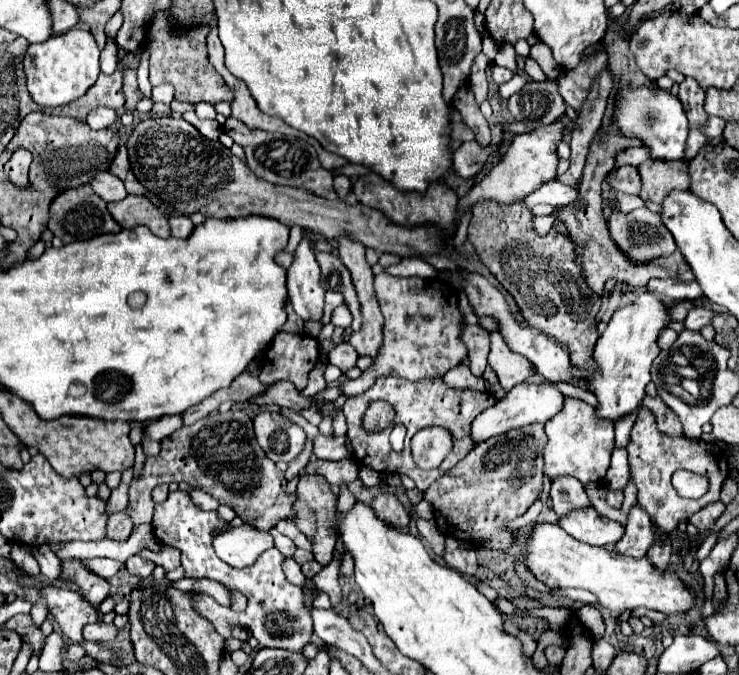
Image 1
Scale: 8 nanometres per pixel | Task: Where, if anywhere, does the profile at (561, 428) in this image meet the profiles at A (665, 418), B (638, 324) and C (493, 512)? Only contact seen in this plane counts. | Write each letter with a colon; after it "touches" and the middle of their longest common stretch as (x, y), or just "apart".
A: apart
B: touches (601, 418)
C: touches (543, 449)

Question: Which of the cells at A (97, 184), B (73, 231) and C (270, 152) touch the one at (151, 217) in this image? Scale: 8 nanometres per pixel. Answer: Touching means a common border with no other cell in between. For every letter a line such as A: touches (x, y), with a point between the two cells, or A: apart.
A: touches (119, 199)
B: touches (113, 217)
C: apart

